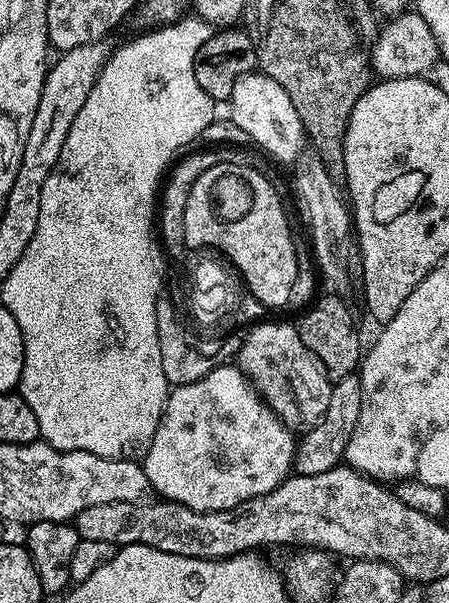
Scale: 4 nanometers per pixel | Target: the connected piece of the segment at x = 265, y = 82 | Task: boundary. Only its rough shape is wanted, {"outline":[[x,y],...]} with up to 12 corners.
{"outline":[[257,70],[232,88],[228,119],[272,159],[303,155],[300,114]]}

